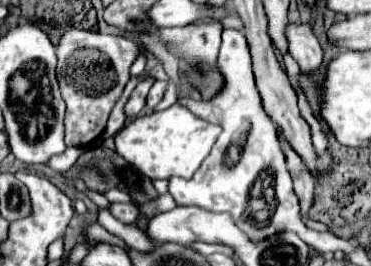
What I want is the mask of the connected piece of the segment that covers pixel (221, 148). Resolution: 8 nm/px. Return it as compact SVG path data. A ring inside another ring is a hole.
M223 31L217 67L225 79L219 95L215 95L211 101L179 99L177 103L191 109L197 117L221 125L223 133L193 179L169 179L169 193L177 205L199 205L215 213L231 213L235 225L253 241L265 239L277 231L299 231L303 225L299 199L293 191L291 175L285 165L279 133L261 105L251 71L249 45L241 31Z

